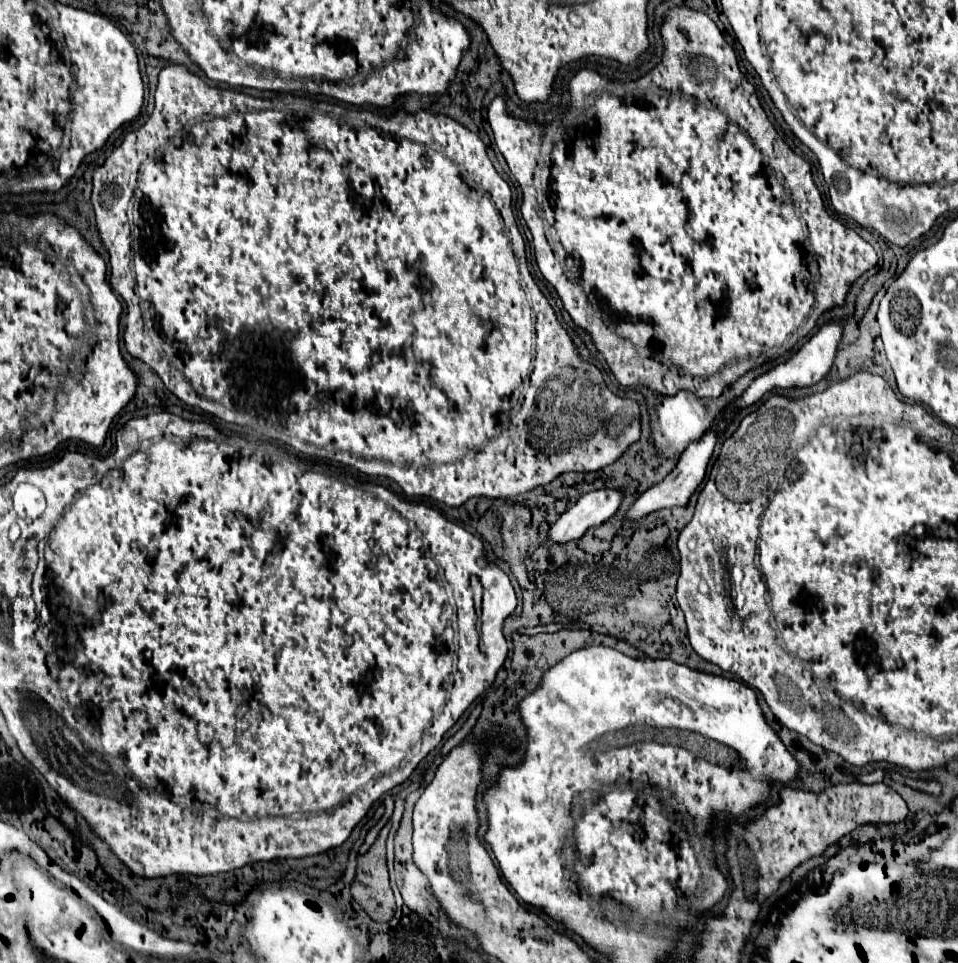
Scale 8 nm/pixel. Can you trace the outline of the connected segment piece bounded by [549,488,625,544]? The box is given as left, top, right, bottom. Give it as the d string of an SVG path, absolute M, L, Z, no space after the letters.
M615 488L593 490L589 494L583 494L579 502L565 514L561 514L561 518L551 526L549 538L559 544L581 538L587 528L607 522L619 510L623 498L625 492Z

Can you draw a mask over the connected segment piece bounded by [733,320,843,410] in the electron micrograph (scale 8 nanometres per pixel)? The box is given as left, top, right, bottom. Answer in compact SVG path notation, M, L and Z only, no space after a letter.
M831 320L827 324L823 324L819 328L819 332L815 336L809 338L809 342L805 342L799 352L795 356L791 356L787 362L783 364L777 364L773 370L769 370L767 374L755 378L751 382L751 386L743 392L741 398L735 400L735 406L737 410L745 408L745 406L751 406L753 402L761 400L763 394L767 394L769 390L773 388L803 388L803 386L813 386L817 384L821 378L825 378L833 366L833 360L835 360L835 354L837 354L837 348L839 348L839 342L843 338L843 320Z

